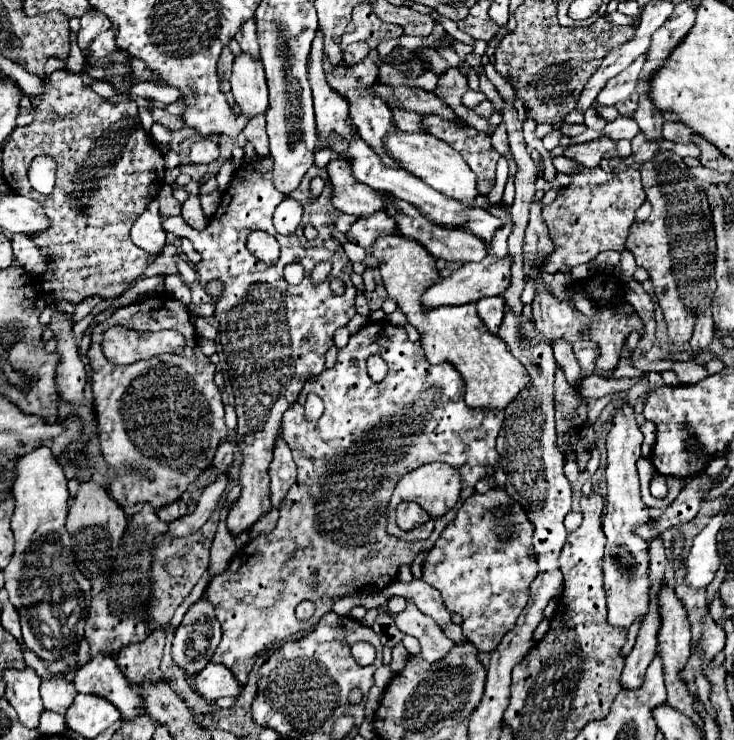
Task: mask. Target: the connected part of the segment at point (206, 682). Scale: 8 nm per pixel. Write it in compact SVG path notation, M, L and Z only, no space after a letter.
M209 662L203 668L203 672L199 672L191 682L193 682L193 690L201 694L209 704L213 704L223 696L239 696L243 688L227 666L213 662Z

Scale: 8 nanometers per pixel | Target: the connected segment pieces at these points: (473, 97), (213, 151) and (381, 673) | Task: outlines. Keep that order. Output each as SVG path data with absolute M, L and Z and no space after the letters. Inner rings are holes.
M469 90L464 94L461 102L468 109L474 109L484 100L486 100L486 96L481 90Z
M197 140L191 146L189 156L191 156L193 164L209 164L209 162L213 162L213 160L219 158L219 148L211 140Z
M382 664L374 673L374 683L380 688L385 688L394 677L389 665Z

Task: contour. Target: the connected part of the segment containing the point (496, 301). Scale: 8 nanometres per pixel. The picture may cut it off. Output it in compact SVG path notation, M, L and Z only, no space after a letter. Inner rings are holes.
M493 296L493 298L479 300L475 306L477 306L479 318L481 318L483 324L487 326L487 330L489 330L491 334L497 334L499 324L503 322L503 314L505 314L505 300L499 298L499 296Z

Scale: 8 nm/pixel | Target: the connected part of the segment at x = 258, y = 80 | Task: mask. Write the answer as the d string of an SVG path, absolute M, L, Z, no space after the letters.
M237 56L233 62L231 76L231 92L241 110L241 116L255 118L265 114L267 110L267 82L265 72L261 68L261 60L253 60L251 56Z

